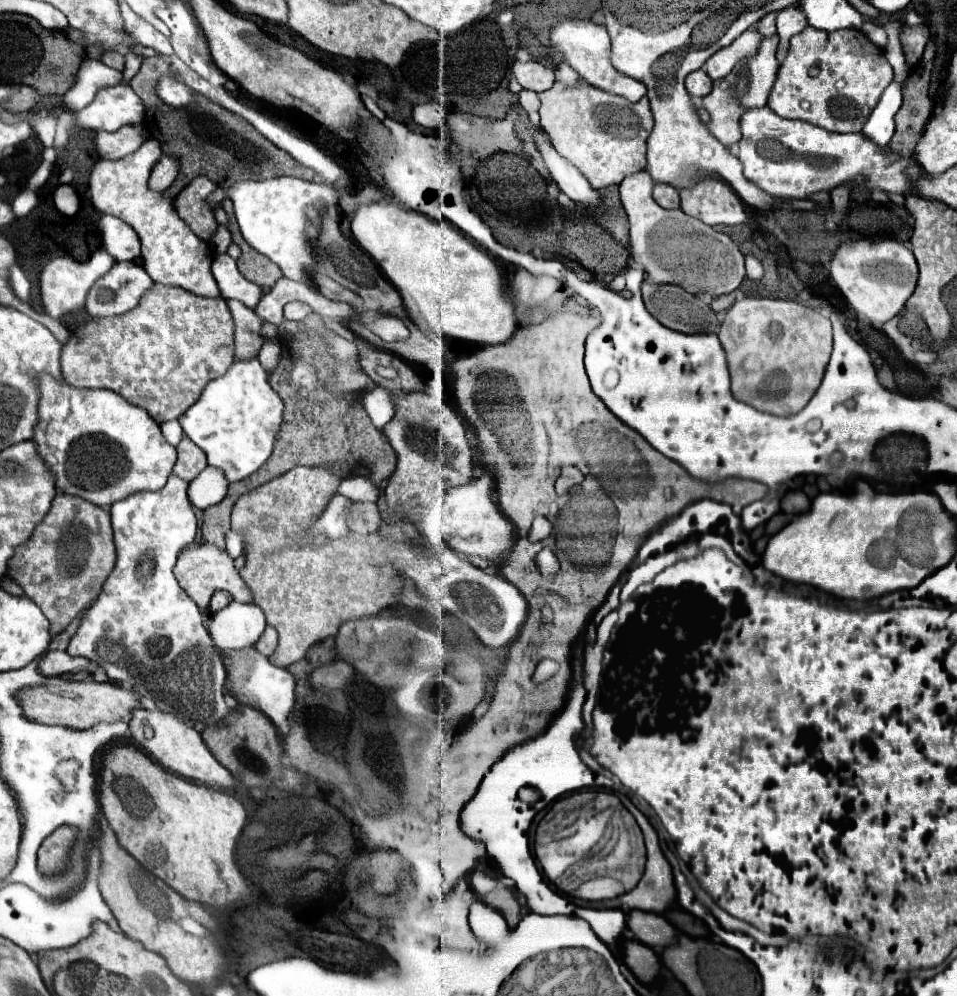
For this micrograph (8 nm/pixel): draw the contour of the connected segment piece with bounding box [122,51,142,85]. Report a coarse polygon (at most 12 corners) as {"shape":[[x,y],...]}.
{"shape":[[132,51],[126,53],[126,67],[122,83],[138,73],[142,57],[136,57]]}

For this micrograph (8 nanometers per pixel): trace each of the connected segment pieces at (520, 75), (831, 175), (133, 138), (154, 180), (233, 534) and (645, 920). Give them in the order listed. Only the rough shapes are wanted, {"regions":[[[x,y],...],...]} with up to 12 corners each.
{"regions":[[[514,61],[512,73],[524,89],[550,89],[554,71],[528,61]],[[740,119],[738,159],[770,195],[804,199],[846,181],[908,193],[900,159],[860,133]],[[144,127],[100,131],[96,147],[104,159],[118,159],[136,151]],[[162,153],[148,187],[166,191],[178,175],[176,159]],[[228,529],[226,551],[232,559],[244,555],[240,531]],[[628,911],[626,925],[640,943],[656,951],[676,937],[662,915]]]}

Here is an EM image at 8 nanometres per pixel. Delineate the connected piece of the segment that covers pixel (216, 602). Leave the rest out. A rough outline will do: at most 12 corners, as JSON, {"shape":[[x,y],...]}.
{"shape":[[216,591],[210,599],[212,613],[226,607],[232,599],[226,591]]}

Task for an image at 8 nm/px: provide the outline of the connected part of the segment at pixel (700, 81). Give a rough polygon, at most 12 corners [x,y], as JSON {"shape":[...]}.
{"shape":[[702,69],[686,77],[692,97],[704,97],[714,81]]}

